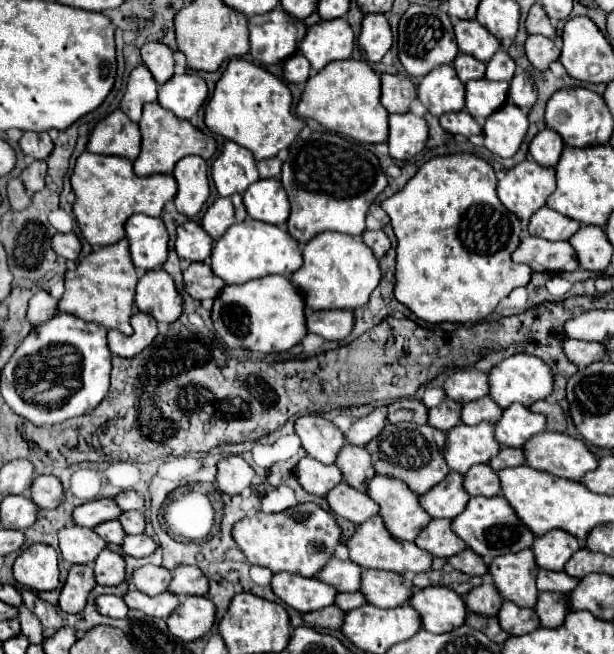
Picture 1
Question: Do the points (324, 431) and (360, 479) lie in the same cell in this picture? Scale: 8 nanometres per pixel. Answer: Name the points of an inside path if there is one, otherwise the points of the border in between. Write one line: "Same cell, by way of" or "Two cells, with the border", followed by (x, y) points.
Two cells, with the border (336, 463), (336, 458), (339, 456), (339, 453), (342, 451), (342, 448), (344, 448), (344, 446), (347, 443)

